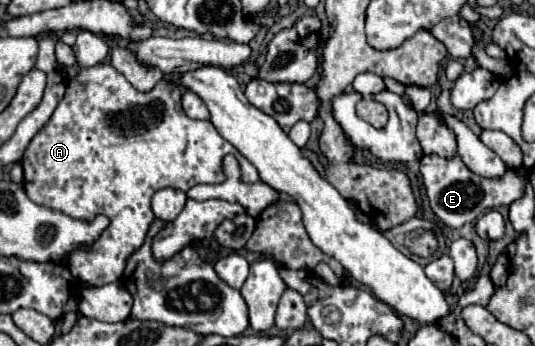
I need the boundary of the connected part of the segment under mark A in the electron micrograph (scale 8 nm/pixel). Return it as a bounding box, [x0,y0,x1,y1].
[22,63,260,285]

